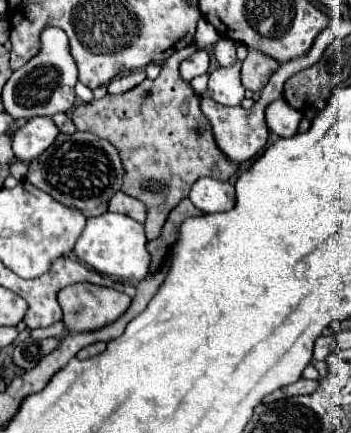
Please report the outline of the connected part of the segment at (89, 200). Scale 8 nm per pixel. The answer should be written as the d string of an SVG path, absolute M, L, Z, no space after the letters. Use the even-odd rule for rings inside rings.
M75 132L71 136L59 134L57 140L51 144L51 148L47 148L37 160L29 164L25 180L37 186L39 190L51 194L57 202L69 208L77 208L87 218L91 218L107 212L109 198L121 188L123 182L121 176L123 176L123 166L111 142L105 142L95 134Z

